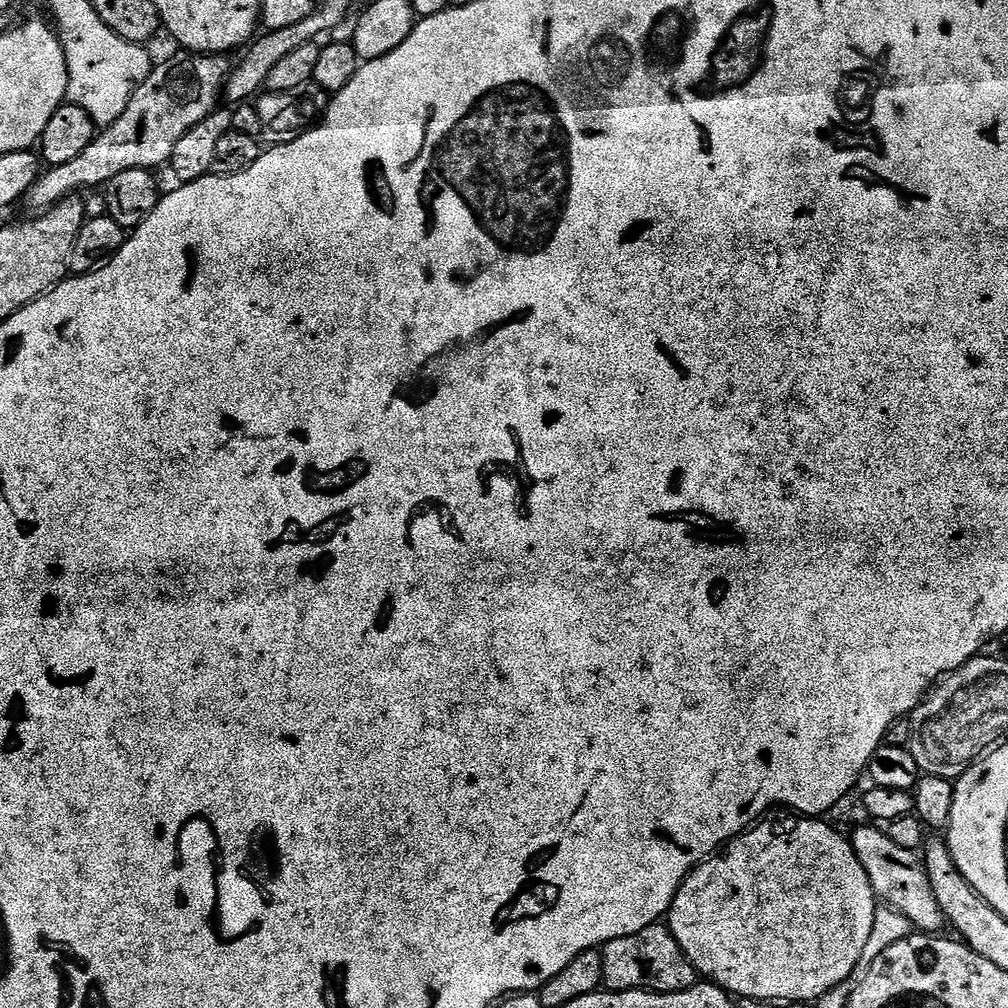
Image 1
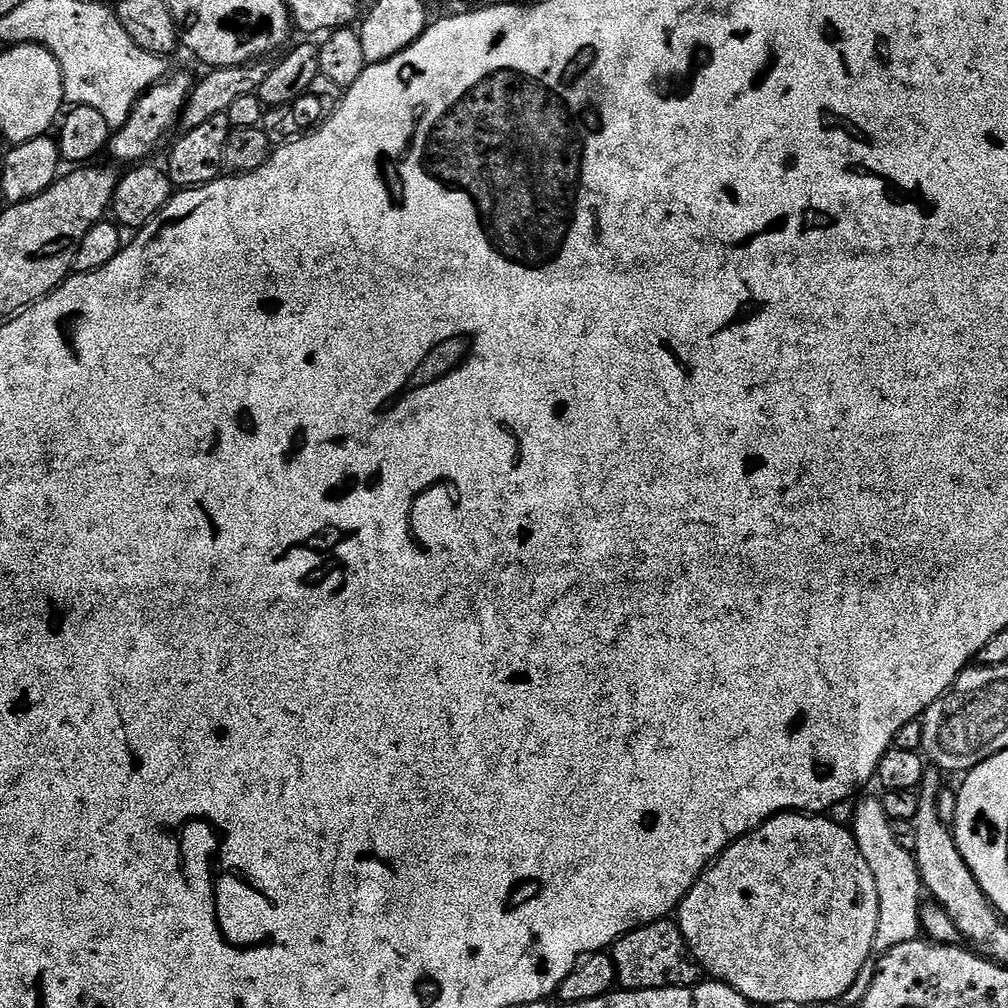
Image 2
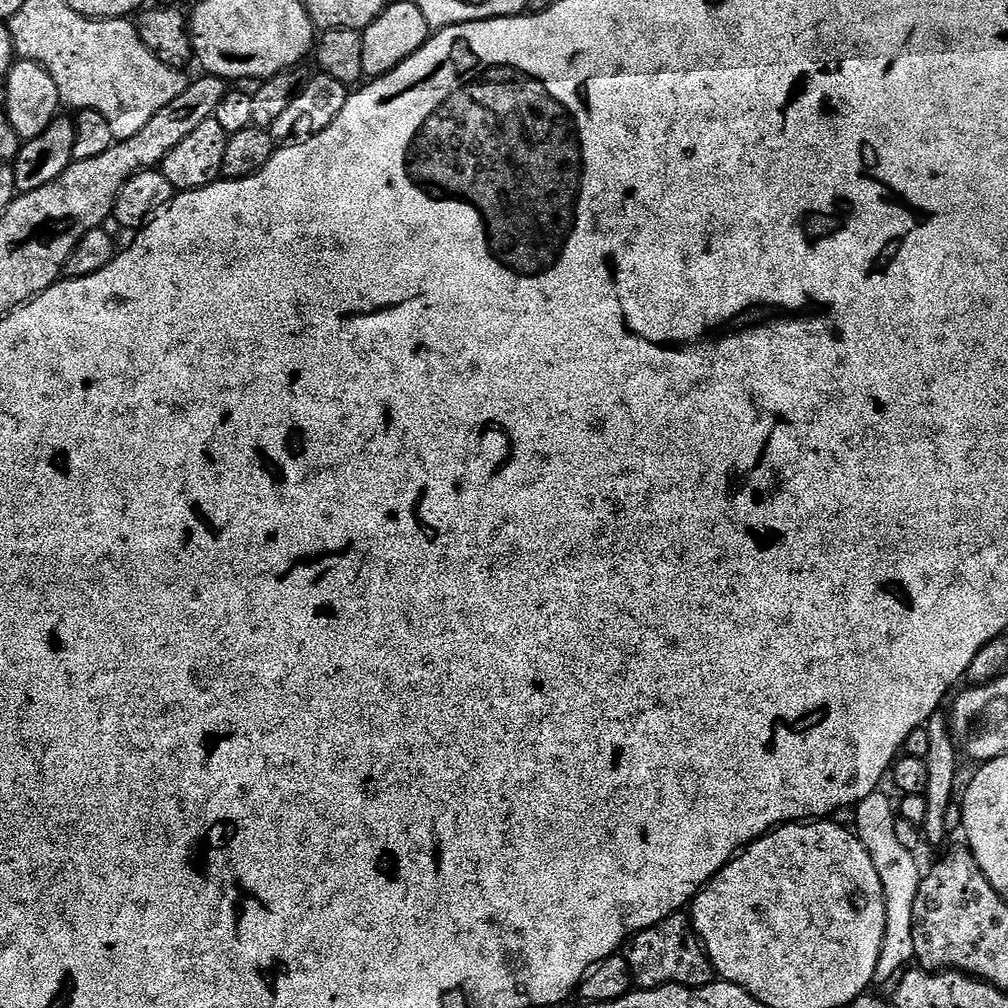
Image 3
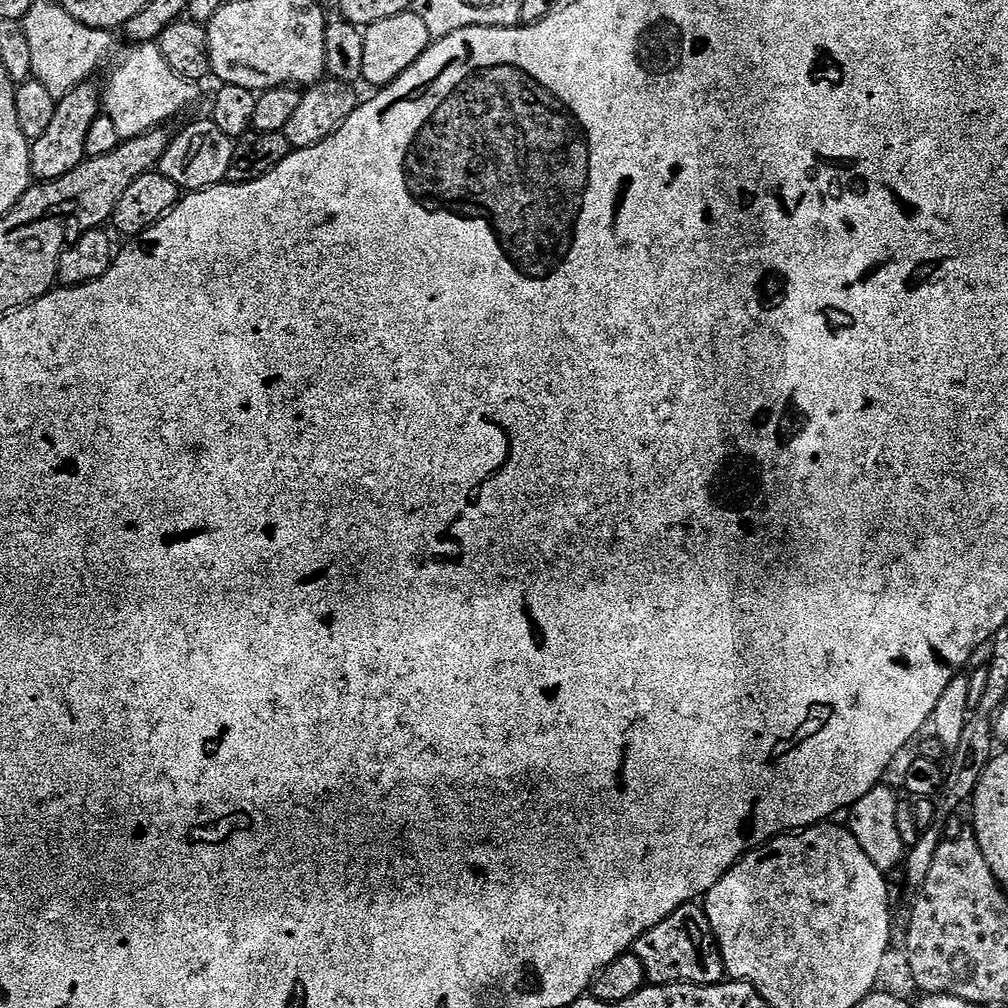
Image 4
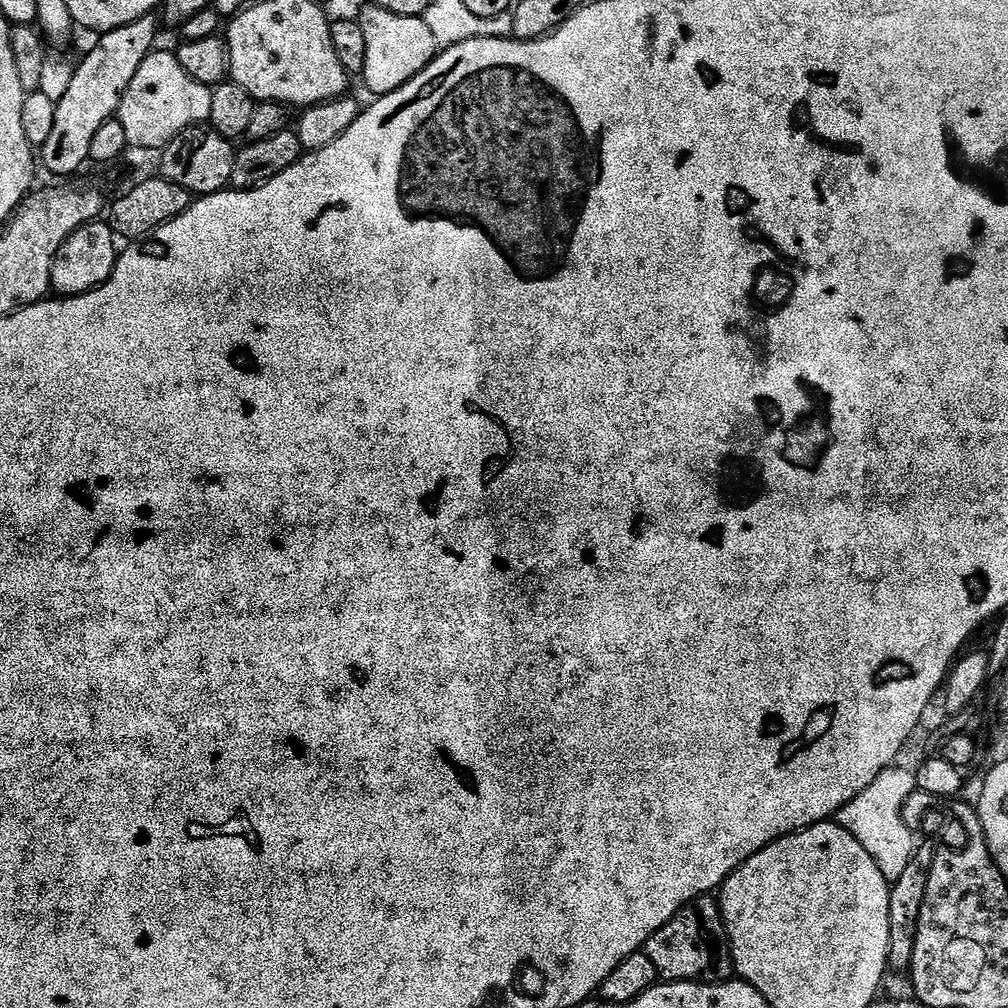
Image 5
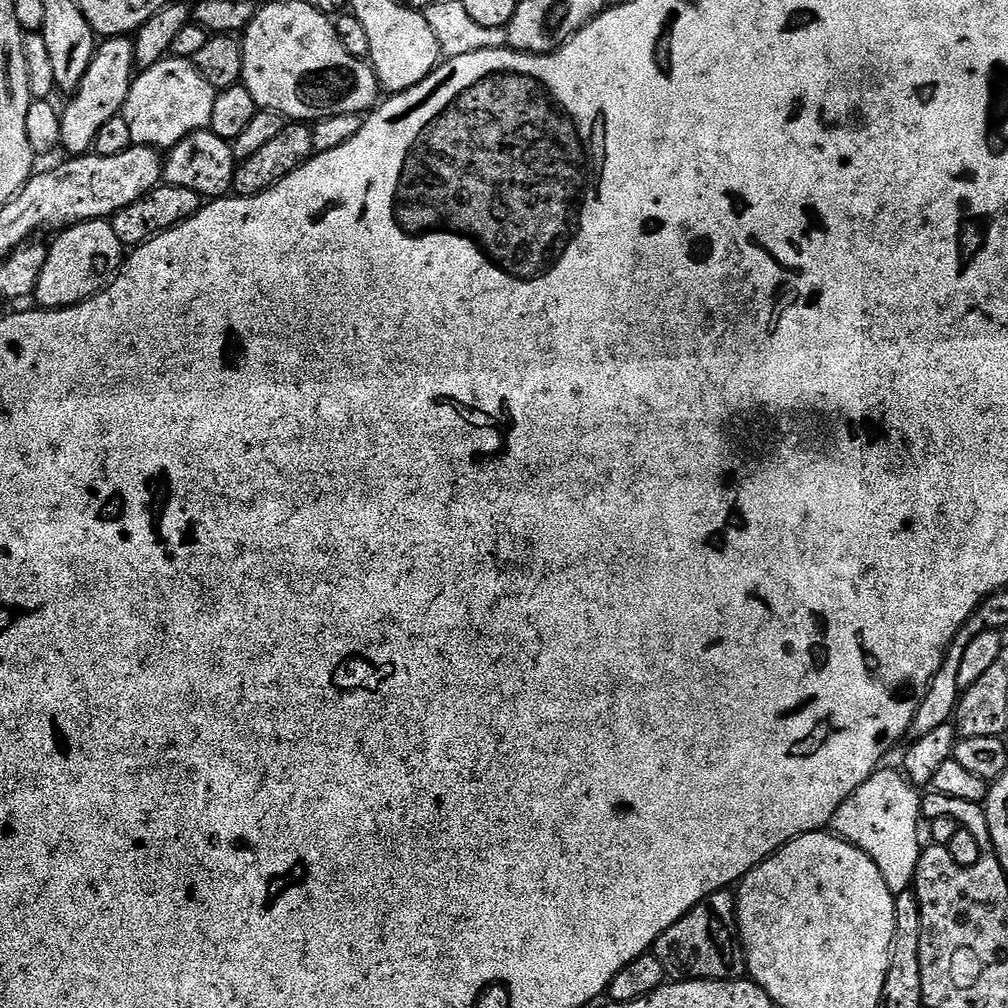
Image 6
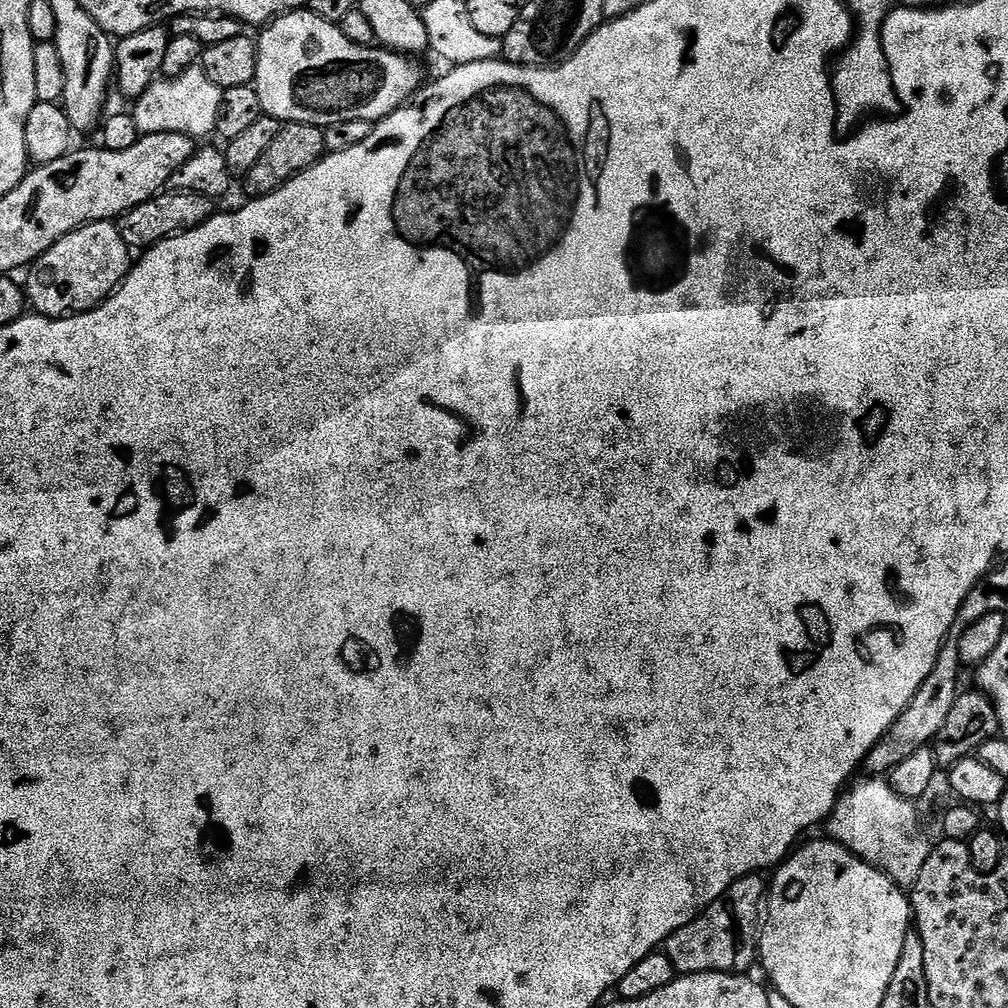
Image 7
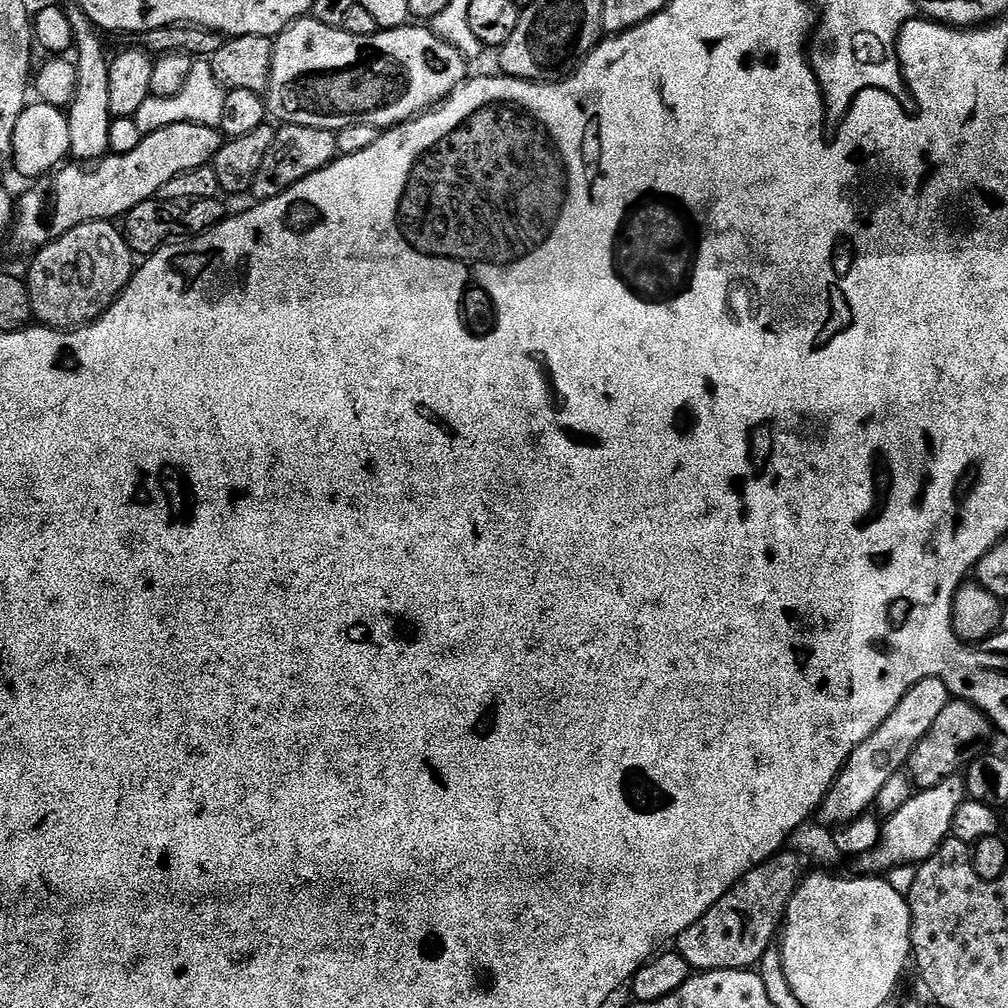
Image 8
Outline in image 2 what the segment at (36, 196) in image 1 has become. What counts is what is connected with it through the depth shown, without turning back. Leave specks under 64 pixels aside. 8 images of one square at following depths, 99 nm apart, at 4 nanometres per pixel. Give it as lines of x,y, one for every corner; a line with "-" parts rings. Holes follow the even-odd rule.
176,72
164,77
159,84
156,84
145,92
132,108
128,121
123,128
115,129
111,133
107,151
123,166
136,166
147,161
148,156
168,136
168,131
177,127
180,115
184,113
184,107
192,94
194,76
188,72

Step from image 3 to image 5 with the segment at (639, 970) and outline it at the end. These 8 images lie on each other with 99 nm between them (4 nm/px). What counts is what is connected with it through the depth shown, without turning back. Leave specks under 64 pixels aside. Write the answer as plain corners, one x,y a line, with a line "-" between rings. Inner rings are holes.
715,895
700,896
687,904
662,930
648,939
646,951
650,962
654,962
656,975
661,981
695,980
705,984
718,984
733,979
732,951
728,931
720,913

